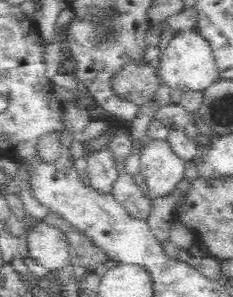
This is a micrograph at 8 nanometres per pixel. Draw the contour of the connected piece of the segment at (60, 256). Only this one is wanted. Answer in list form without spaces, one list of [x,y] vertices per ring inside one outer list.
[[[40,221],[29,231],[27,246],[29,257],[50,272],[56,272],[70,263],[67,234],[44,221]]]

